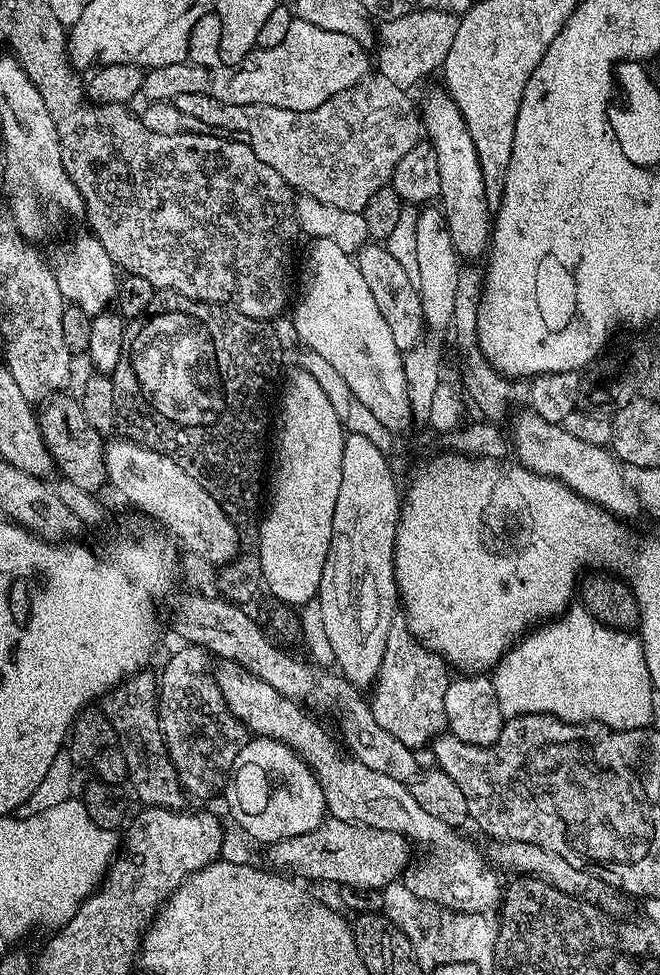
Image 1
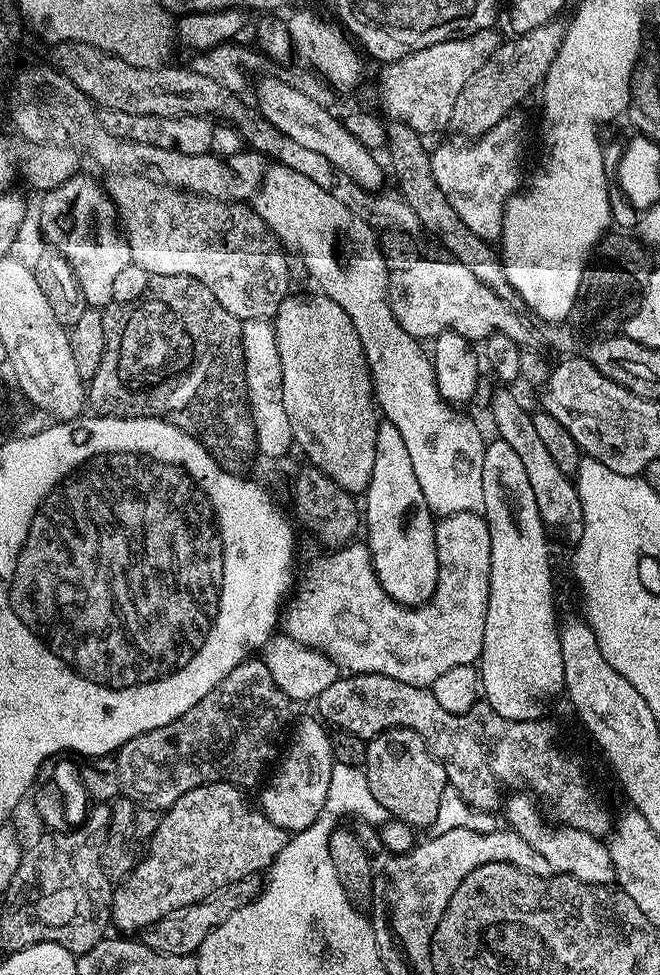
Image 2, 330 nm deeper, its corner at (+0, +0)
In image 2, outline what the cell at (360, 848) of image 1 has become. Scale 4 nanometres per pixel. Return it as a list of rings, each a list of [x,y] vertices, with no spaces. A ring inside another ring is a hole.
[[[259,875],[247,876],[233,884],[222,886],[218,890],[206,894],[206,898],[202,898],[182,910],[174,910],[166,918],[145,928],[142,933],[142,943],[150,950],[162,954],[193,955],[202,946],[202,942],[206,942],[206,938],[210,938],[210,934],[214,934],[214,930],[218,930],[218,926],[222,926],[222,922],[226,922],[226,918],[230,918],[230,914],[234,914],[234,910],[242,910],[242,906],[249,904],[255,896],[260,895],[261,891],[262,880]]]

